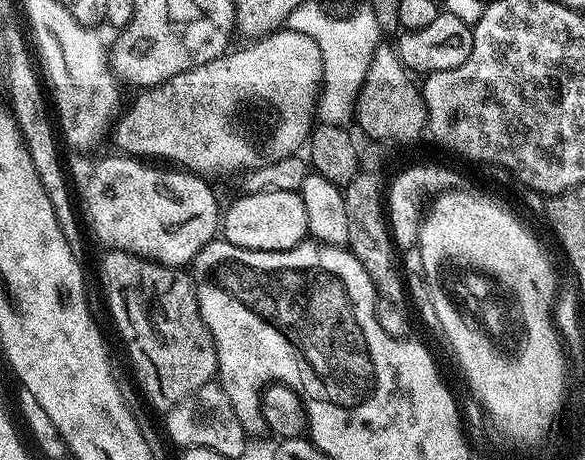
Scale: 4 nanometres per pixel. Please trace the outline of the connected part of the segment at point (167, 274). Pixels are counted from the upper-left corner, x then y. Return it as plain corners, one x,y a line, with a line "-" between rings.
127,251
105,252
98,275
102,278
102,287
110,298
110,315
126,342
126,351
130,354
130,363
138,374
138,383
146,390
146,395
161,409
168,409
179,403
184,397
211,382
218,373
216,345
204,317
200,313
198,298
194,292
194,280
185,270
166,267
162,263
153,263

